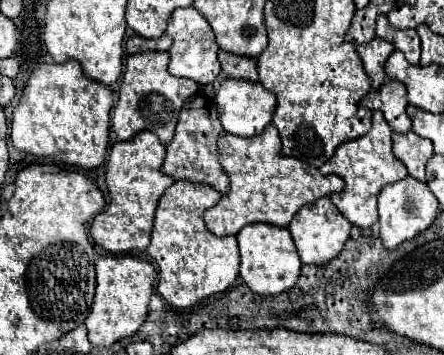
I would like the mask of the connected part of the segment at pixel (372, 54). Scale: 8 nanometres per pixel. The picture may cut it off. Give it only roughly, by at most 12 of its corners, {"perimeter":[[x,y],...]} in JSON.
{"perimeter":[[382,38],[358,46],[372,88],[384,82],[394,46]]}

